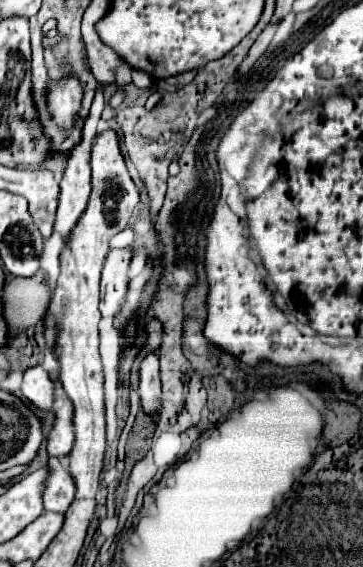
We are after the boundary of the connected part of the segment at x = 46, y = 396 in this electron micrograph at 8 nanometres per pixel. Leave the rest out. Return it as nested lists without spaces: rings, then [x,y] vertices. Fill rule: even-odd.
[[[29,367],[23,373],[23,383],[21,383],[21,393],[23,399],[33,405],[33,409],[51,409],[53,405],[53,387],[55,381],[49,377],[49,373],[41,367]]]

